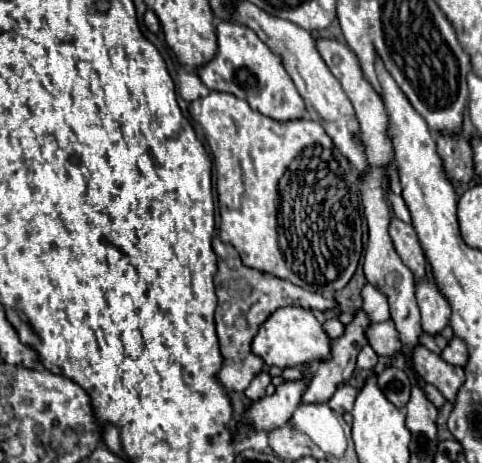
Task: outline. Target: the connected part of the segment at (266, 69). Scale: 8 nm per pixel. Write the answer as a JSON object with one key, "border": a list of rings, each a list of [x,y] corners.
{"border":[[[222,21],[218,27],[218,53],[216,57],[198,69],[198,77],[212,91],[232,93],[246,99],[252,109],[276,121],[296,121],[304,117],[304,101],[286,73],[282,59],[270,51],[270,47],[246,25],[234,21]]]}

